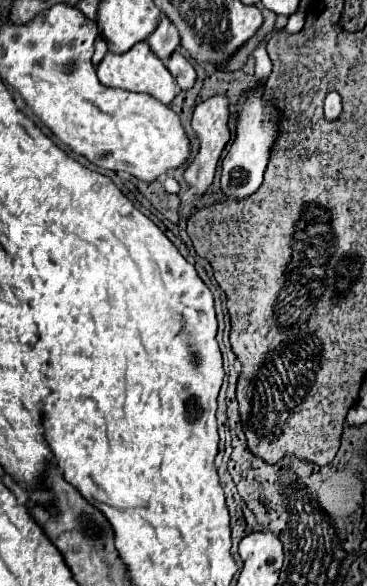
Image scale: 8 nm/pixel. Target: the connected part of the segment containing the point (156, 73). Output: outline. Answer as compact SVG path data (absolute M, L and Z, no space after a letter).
M148 42L136 44L126 54L108 52L104 56L104 60L100 62L96 74L98 74L98 80L102 82L102 86L122 88L122 90L128 90L128 92L144 92L144 94L154 96L162 104L170 104L174 100L174 96L176 96L176 80L174 80L174 76L168 72L164 62L158 56L154 56Z

